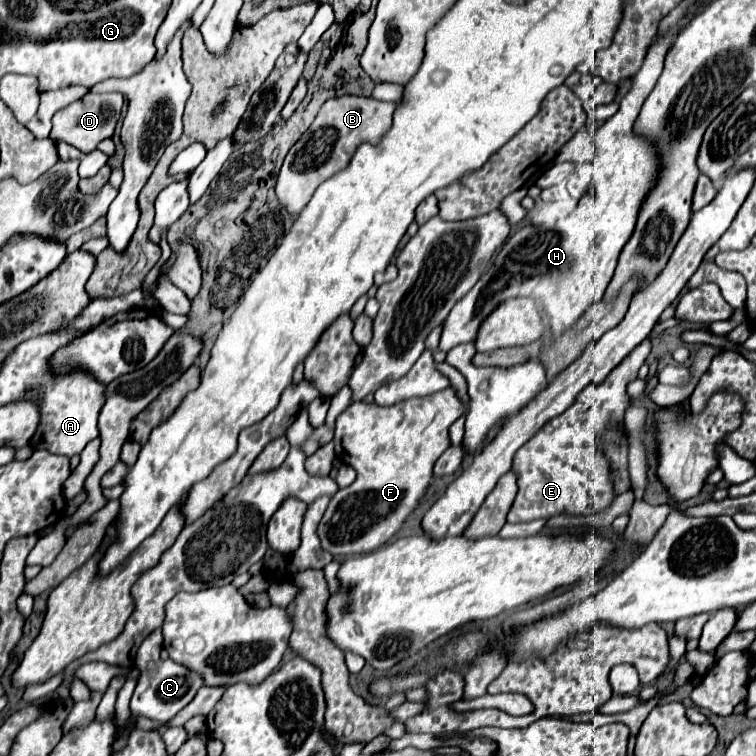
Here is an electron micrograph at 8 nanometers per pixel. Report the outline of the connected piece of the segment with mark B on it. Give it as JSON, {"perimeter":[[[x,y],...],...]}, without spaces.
{"perimeter":[[[342,95],[328,99],[310,129],[300,137],[300,141],[288,151],[284,165],[278,173],[276,197],[282,209],[286,209],[294,219],[302,213],[306,203],[310,201],[316,187],[342,171],[358,145],[362,143],[378,143],[388,127],[392,125],[392,115],[396,111],[396,101],[378,101],[374,97],[358,97],[358,95]]]}

